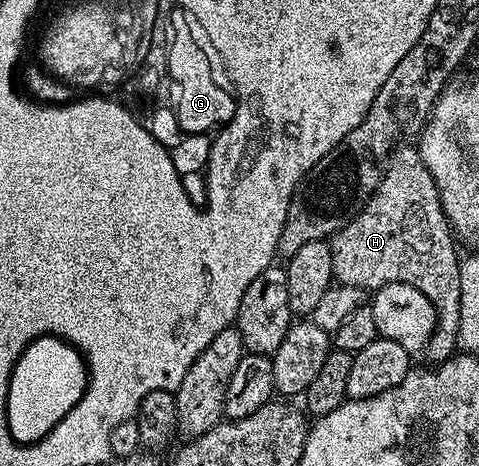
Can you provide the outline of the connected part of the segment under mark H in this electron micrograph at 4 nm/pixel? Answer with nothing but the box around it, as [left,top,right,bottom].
[329,143,460,363]

